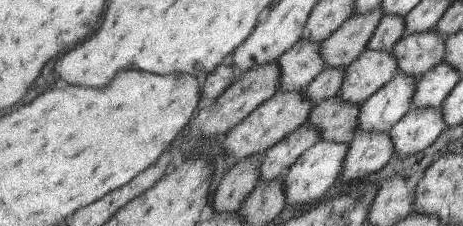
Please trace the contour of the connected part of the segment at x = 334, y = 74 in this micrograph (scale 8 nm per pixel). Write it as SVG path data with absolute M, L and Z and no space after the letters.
M327 66L305 89L305 96L316 105L340 94L346 74L345 66Z

